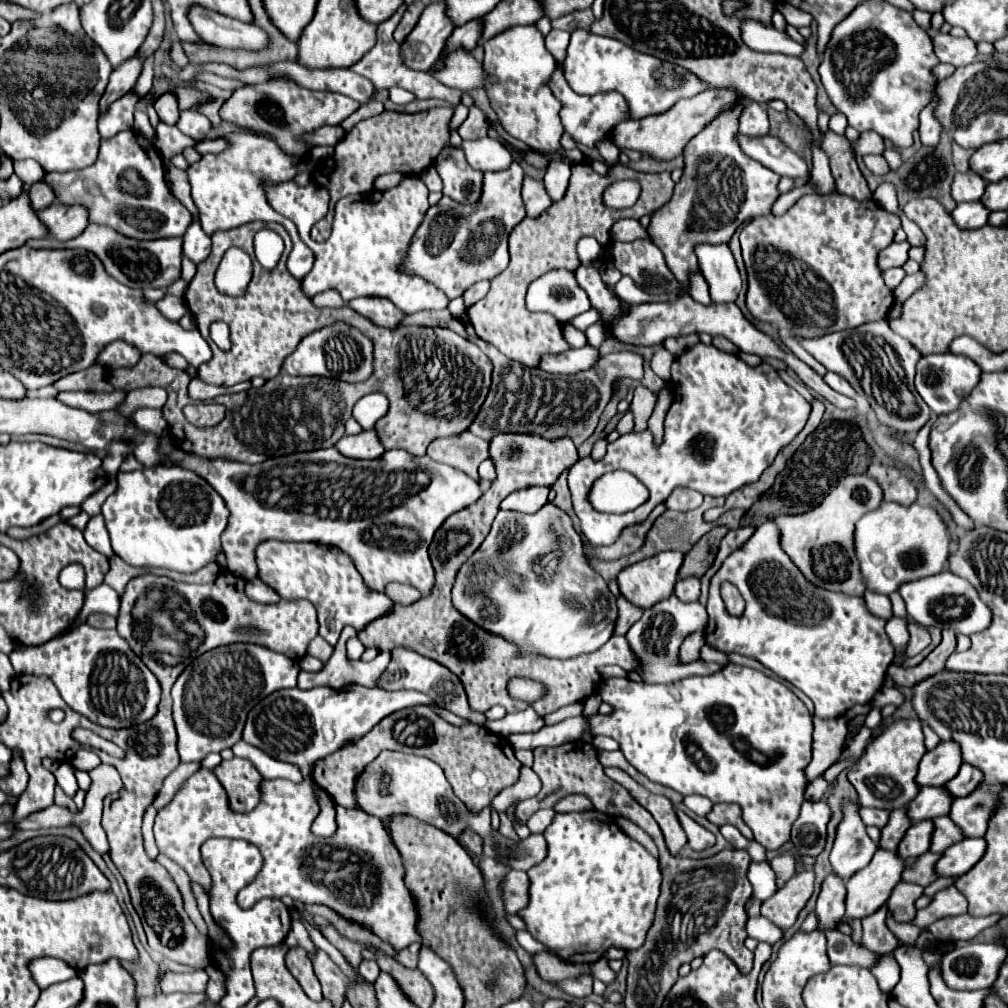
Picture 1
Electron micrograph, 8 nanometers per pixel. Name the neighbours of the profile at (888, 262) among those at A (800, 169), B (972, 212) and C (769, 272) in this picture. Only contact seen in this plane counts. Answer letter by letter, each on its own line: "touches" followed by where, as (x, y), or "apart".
A: apart
B: apart
C: touches (877, 257)

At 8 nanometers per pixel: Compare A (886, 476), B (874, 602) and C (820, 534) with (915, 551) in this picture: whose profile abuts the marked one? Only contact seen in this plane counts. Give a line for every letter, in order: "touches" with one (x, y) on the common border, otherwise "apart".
A: touches (900, 504)
B: touches (877, 592)
C: touches (853, 547)

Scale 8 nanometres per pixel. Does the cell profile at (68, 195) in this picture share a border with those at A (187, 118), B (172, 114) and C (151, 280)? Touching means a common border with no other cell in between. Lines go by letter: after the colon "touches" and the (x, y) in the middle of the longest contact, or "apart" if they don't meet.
A: touches (184, 134)
B: touches (166, 124)
C: touches (132, 239)

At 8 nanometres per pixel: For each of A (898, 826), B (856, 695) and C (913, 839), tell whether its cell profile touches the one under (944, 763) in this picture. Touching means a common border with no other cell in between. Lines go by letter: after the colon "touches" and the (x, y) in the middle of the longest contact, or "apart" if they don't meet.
A: apart
B: apart
C: apart

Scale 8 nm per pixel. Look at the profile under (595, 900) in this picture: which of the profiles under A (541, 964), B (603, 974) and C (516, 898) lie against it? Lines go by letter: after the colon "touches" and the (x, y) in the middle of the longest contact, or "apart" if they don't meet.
A: touches (566, 960)
B: touches (596, 960)
C: touches (528, 893)

